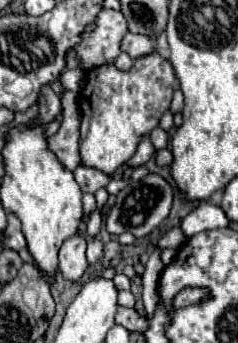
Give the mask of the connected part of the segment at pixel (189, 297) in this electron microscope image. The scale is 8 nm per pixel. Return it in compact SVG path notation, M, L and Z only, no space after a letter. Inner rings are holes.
M186 288L182 292L178 292L172 300L172 310L178 310L191 304L196 303L196 300L202 300L208 296L208 290L205 288Z

